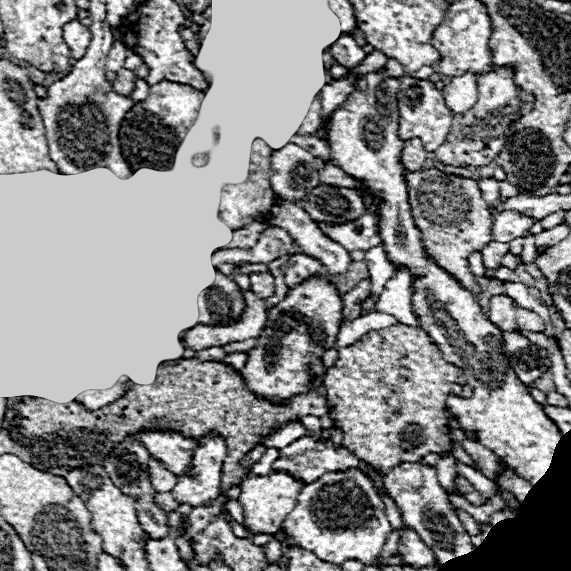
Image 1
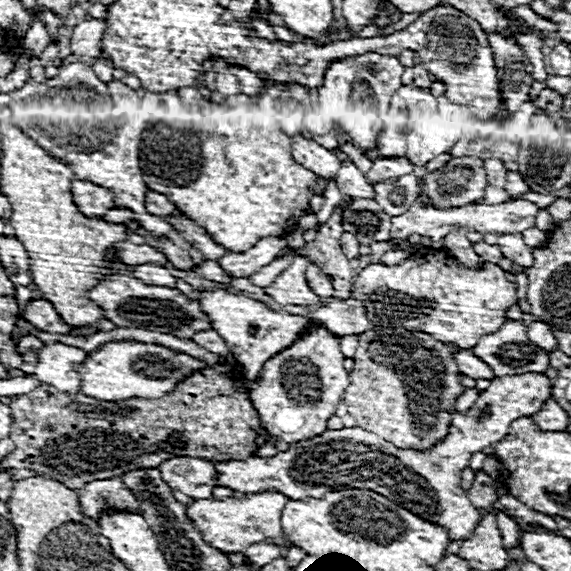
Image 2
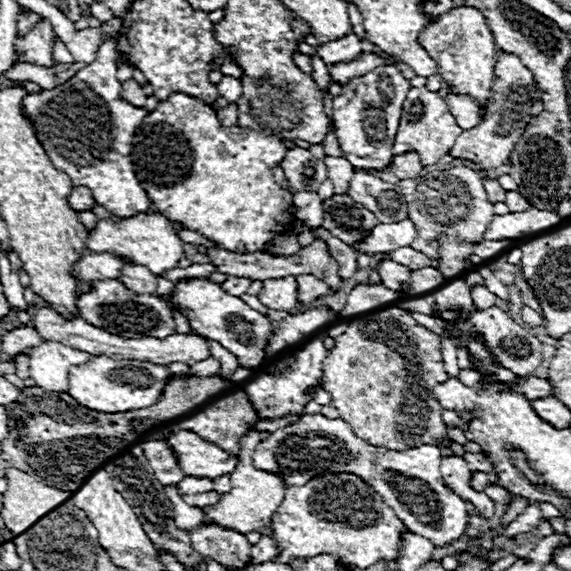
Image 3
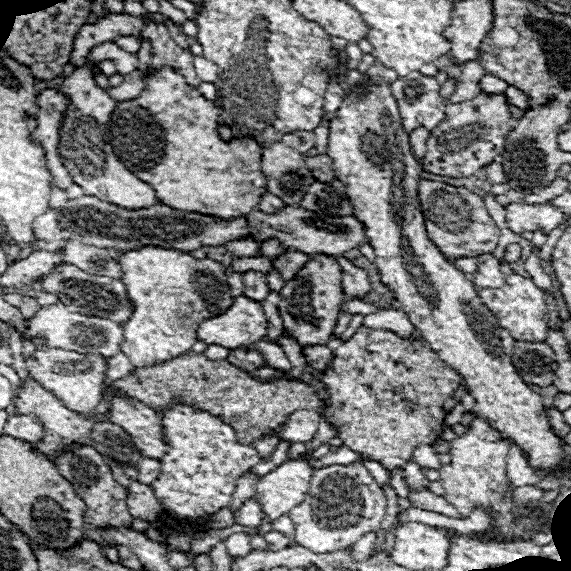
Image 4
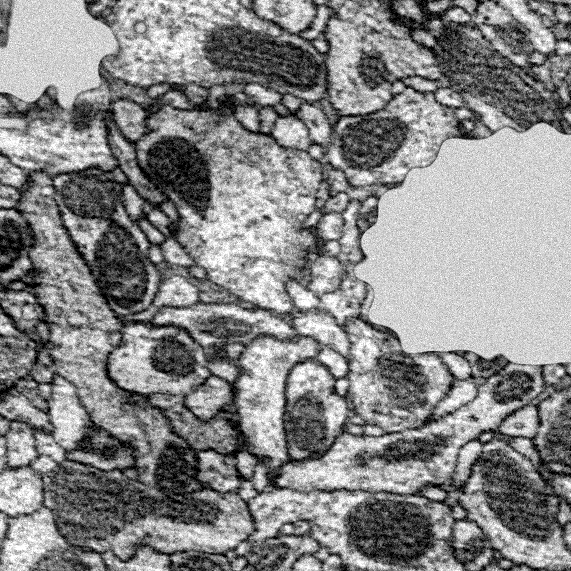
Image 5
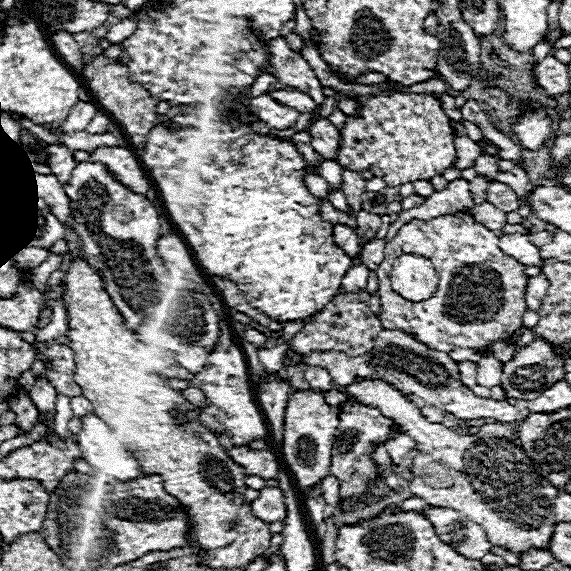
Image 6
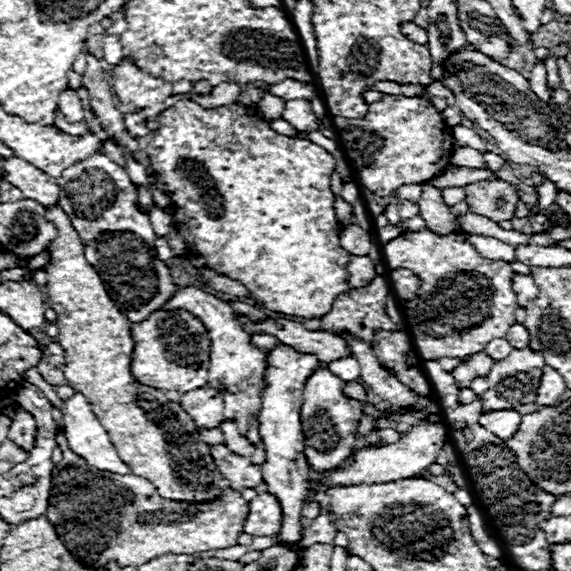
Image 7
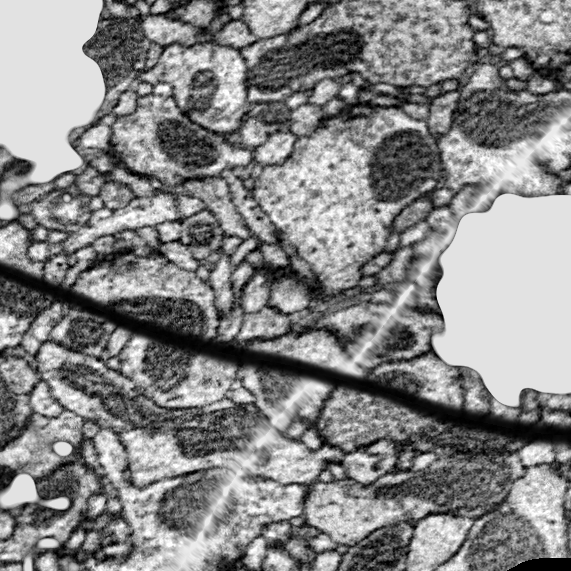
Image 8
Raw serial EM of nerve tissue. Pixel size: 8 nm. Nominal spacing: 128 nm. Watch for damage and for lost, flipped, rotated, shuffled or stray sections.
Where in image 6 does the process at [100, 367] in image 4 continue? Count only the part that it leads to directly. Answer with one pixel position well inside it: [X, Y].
[182, 331]

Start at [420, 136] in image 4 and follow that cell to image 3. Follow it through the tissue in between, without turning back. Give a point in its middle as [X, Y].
[405, 167]

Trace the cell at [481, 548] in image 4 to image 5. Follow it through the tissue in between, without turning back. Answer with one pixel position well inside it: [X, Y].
[404, 463]

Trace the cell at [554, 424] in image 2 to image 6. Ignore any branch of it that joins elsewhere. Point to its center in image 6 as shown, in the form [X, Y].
[428, 379]

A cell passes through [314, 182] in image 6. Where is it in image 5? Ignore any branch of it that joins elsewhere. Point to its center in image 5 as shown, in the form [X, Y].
[330, 227]

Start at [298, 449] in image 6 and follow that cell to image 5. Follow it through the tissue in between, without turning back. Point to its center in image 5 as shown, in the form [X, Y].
[316, 413]

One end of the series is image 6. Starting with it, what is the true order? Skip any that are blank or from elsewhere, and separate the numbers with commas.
6, 7, 5, 8, 2, 3, 1, 4

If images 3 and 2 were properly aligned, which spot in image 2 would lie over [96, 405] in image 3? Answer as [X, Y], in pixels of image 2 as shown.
[97, 394]

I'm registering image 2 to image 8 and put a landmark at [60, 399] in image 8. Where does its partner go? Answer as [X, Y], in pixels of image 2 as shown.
[525, 417]

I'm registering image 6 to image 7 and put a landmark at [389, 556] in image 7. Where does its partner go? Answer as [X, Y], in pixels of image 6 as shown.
[363, 565]

